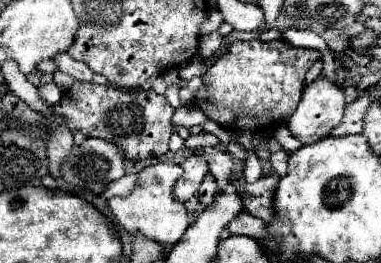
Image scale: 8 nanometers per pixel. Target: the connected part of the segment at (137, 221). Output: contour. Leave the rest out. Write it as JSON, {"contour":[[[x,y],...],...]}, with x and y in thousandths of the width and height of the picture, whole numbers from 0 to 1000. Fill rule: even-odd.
{"contour":[[[412,620],[370,643],[360,658],[360,688],[344,741],[286,757],[286,787],[307,825],[312,856],[339,886],[370,878],[381,901],[407,909],[428,932],[459,932],[496,863],[496,810],[475,764],[459,764],[454,741],[454,703],[475,658],[480,643],[449,620]]]}

